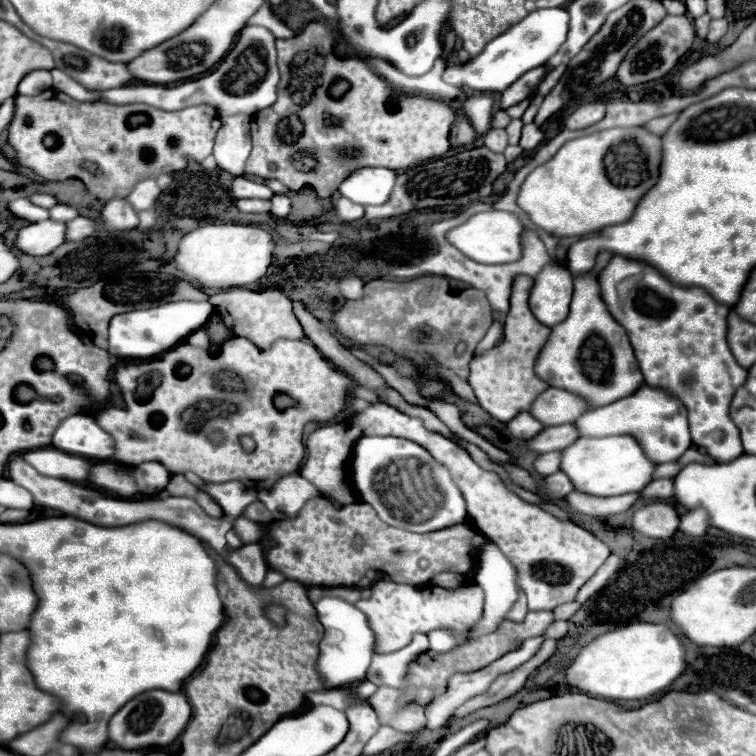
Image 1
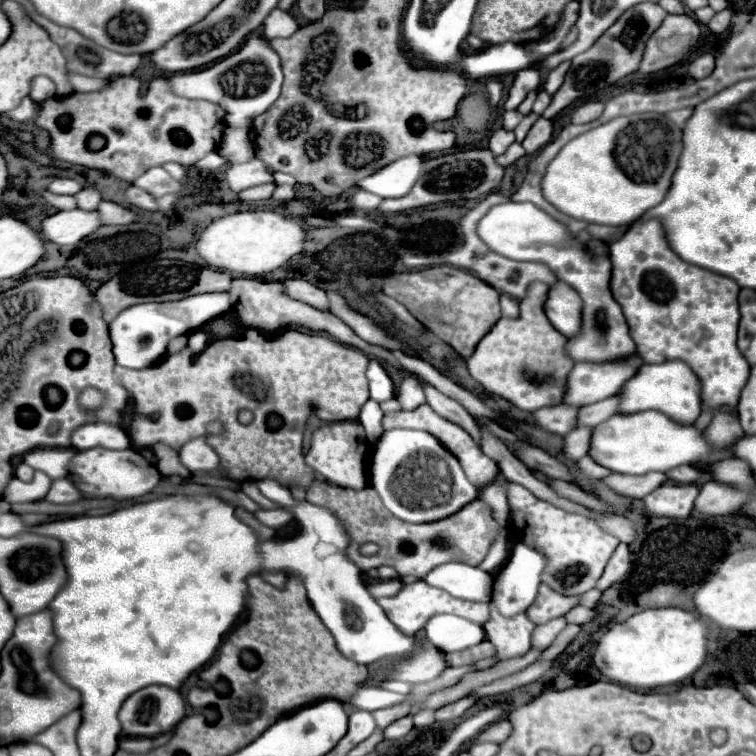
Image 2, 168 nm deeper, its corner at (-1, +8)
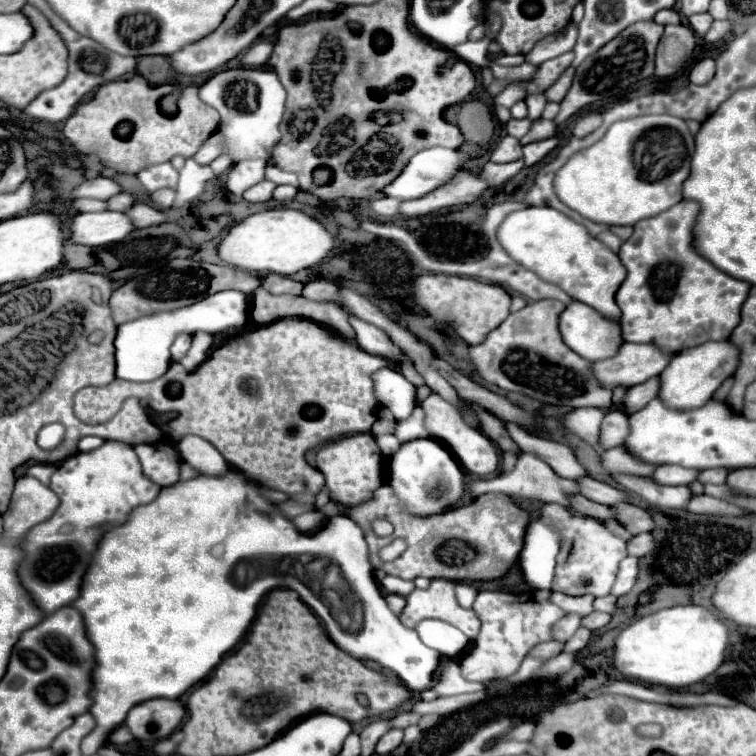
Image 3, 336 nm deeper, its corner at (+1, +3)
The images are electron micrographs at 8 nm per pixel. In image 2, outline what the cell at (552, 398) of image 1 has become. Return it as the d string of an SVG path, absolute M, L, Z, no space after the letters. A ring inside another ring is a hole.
M639 356L607 364L575 364L567 376L563 404L581 408L615 396L621 384L627 382L641 364L643 360Z

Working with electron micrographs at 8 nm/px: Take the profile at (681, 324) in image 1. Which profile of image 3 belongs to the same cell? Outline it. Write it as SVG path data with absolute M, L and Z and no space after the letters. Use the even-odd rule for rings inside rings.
M681 201L657 217L639 221L633 235L621 245L619 257L627 269L627 281L615 299L621 309L625 341L655 343L675 355L711 339L725 341L731 337L751 285L719 271L697 253L693 247L697 215L699 205L695 201Z

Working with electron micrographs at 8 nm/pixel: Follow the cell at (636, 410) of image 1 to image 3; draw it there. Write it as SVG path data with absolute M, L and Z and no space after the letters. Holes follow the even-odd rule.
M707 341L703 345L683 349L661 373L661 377L665 377L665 385L661 387L659 397L669 407L675 409L701 407L719 389L719 385L735 373L737 367L739 367L739 349L731 341Z

